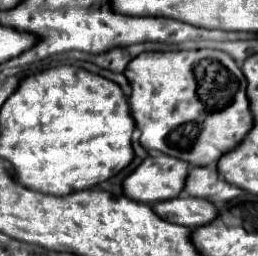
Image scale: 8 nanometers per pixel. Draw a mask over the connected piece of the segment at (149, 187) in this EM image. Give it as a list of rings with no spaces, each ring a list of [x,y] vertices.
[[[166,154],[148,156],[126,180],[124,194],[136,202],[158,204],[170,198],[178,198],[184,192],[188,164],[170,158]]]

